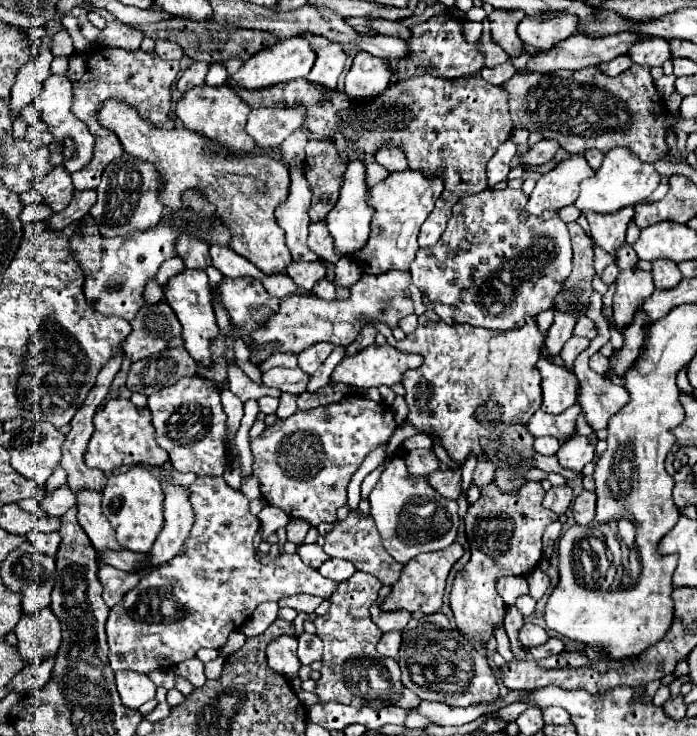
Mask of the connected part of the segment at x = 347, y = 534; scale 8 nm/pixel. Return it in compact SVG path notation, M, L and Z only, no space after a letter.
M358 510L350 512L346 520L342 522L336 522L334 530L326 534L326 542L324 542L324 552L328 556L334 556L334 558L344 558L348 562L352 562L356 566L356 570L360 572L368 572L372 576L376 576L382 584L386 586L392 586L398 582L400 574L402 574L402 564L398 564L396 560L392 560L392 556L388 556L388 552L384 550L382 542L380 542L380 534L374 526L374 520L372 518L364 518Z

